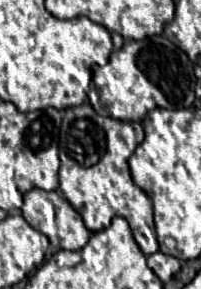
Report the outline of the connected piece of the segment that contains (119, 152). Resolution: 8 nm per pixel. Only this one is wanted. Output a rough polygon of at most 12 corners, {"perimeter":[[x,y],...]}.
{"perimeter":[[88,102],[60,130],[60,190],[90,232],[114,216],[160,248],[128,158],[141,123]]}

